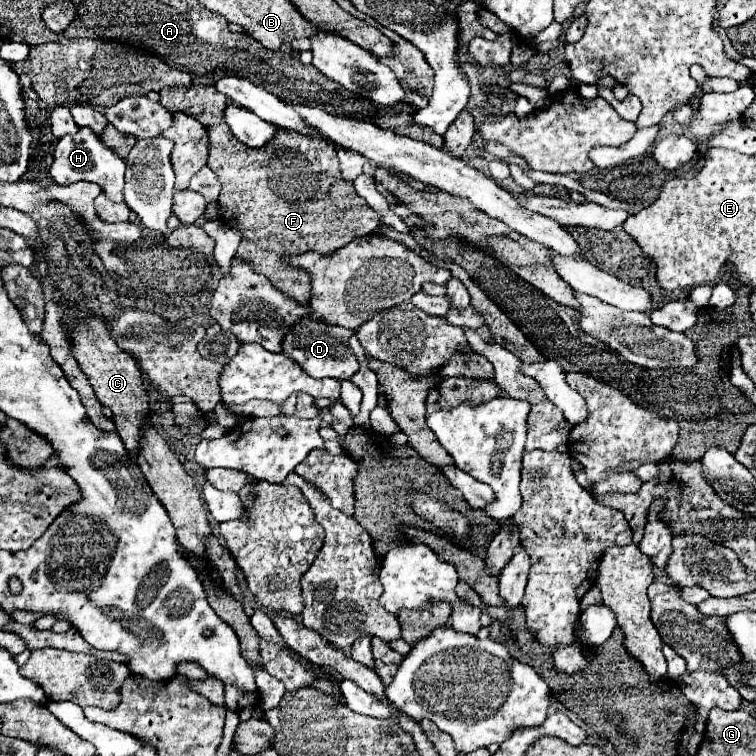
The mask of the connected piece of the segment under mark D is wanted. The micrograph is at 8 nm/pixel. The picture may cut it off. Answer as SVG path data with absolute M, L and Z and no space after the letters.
M312 316L300 318L282 338L282 354L294 360L306 374L314 378L336 378L336 380L346 380L352 374L358 372L358 360L348 346L348 338L354 332L342 326L334 324L324 324L322 320L314 320Z

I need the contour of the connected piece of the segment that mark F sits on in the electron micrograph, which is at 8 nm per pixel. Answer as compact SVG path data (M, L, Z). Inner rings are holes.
M224 122L210 126L208 134L208 166L222 182L222 192L218 198L220 220L228 228L234 228L242 234L242 242L234 258L246 260L250 266L254 266L254 272L264 274L282 294L294 298L302 306L310 306L310 274L290 264L282 264L282 260L286 260L286 256L298 256L306 252L334 254L354 238L372 234L380 224L380 216L366 204L364 198L356 194L352 182L342 180L336 146L330 140L312 140L312 136L302 136L300 132L286 132L286 128L278 128L274 140L270 140L266 148L246 148L246 144L232 136Z

